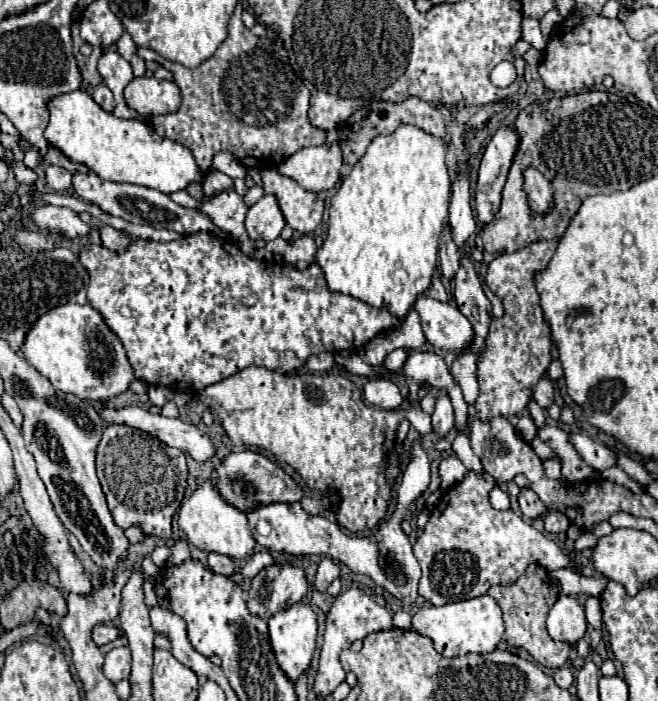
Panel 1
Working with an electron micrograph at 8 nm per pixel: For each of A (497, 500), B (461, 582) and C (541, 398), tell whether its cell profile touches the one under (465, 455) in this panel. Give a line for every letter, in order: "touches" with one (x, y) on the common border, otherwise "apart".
A: apart
B: touches (475, 471)
C: apart

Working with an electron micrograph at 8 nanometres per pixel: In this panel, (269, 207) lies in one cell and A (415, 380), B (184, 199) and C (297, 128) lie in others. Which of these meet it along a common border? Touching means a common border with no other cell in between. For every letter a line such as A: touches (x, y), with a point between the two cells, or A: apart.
A: apart
B: apart
C: apart

